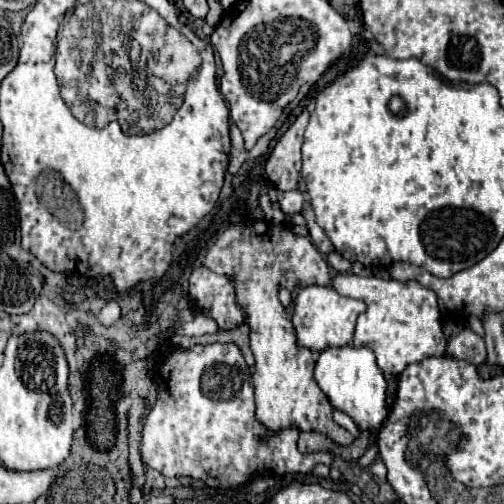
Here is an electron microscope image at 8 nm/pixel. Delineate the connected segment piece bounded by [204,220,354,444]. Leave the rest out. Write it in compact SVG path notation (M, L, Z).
M236 222L206 250L204 266L234 282L236 302L242 308L244 324L250 328L250 348L256 358L252 384L258 420L272 430L294 424L298 430L328 432L336 444L350 444L354 436L332 420L332 406L314 380L316 352L298 344L292 320L278 300L280 288L292 292L296 286L330 286L328 264L316 246L306 236L294 234L290 224Z

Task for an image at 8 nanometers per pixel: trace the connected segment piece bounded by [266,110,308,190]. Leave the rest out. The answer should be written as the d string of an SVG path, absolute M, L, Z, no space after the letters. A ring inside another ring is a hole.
M304 110L290 124L290 128L280 136L278 144L274 146L274 150L266 162L266 174L278 190L298 188L300 146L302 146L302 136L304 136L306 126L308 126L308 112Z

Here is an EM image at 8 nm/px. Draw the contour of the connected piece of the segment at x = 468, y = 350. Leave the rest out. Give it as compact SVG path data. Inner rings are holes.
M466 328L466 330L462 330L460 334L456 334L448 340L446 354L478 366L486 360L486 346L484 346L482 336L478 336L470 328Z

